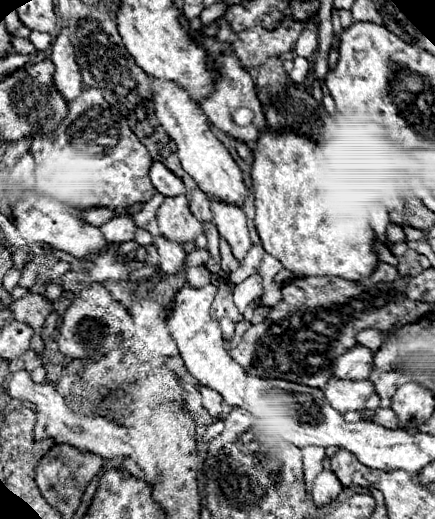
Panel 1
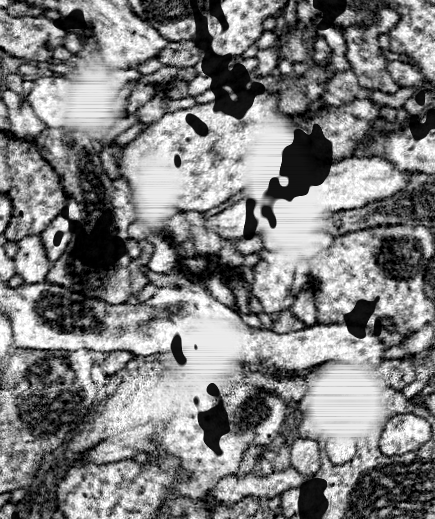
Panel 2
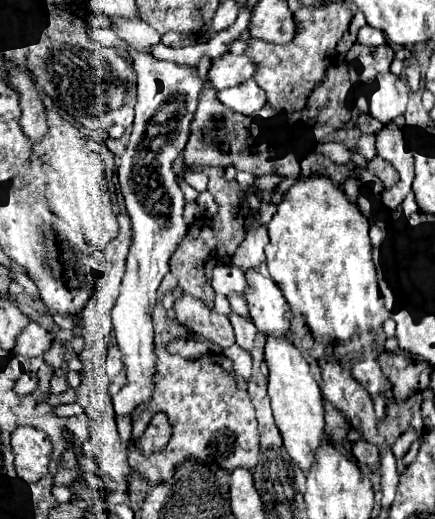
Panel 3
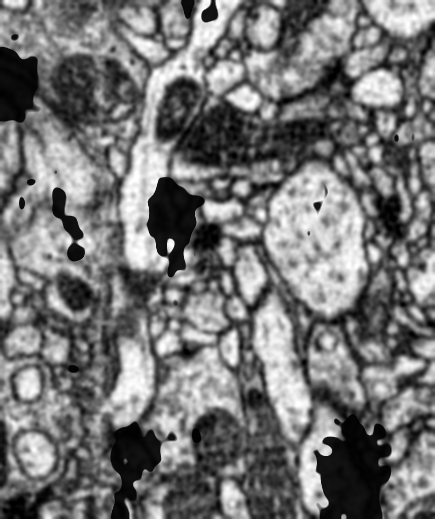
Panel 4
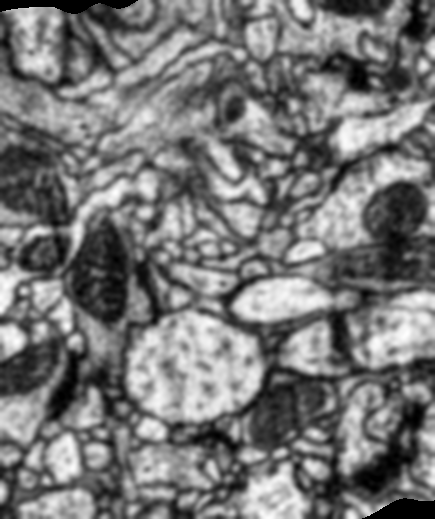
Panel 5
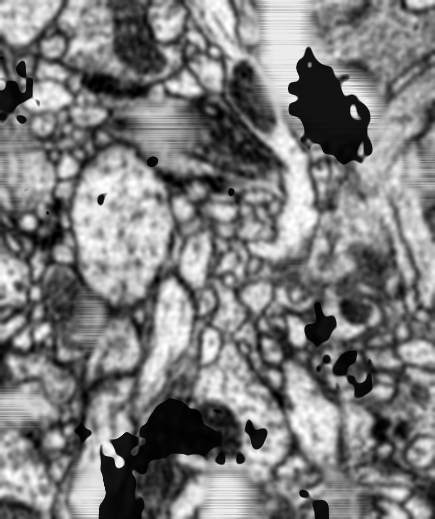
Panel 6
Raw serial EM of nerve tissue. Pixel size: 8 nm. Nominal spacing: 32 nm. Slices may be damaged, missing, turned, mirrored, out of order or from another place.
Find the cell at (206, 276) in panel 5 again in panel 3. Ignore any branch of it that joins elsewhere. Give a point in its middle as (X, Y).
(267, 305)

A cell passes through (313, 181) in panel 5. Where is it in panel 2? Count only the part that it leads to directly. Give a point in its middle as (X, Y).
(304, 308)

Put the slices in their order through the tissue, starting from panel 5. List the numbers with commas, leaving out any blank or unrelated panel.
5, 6, 1, 4, 2, 3

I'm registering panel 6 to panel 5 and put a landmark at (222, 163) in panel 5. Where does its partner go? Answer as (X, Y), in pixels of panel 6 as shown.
(305, 287)

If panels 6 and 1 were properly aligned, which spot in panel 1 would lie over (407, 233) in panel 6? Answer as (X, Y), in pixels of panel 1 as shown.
(97, 421)

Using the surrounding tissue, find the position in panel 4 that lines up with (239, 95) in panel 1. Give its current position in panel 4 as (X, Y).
(338, 359)

